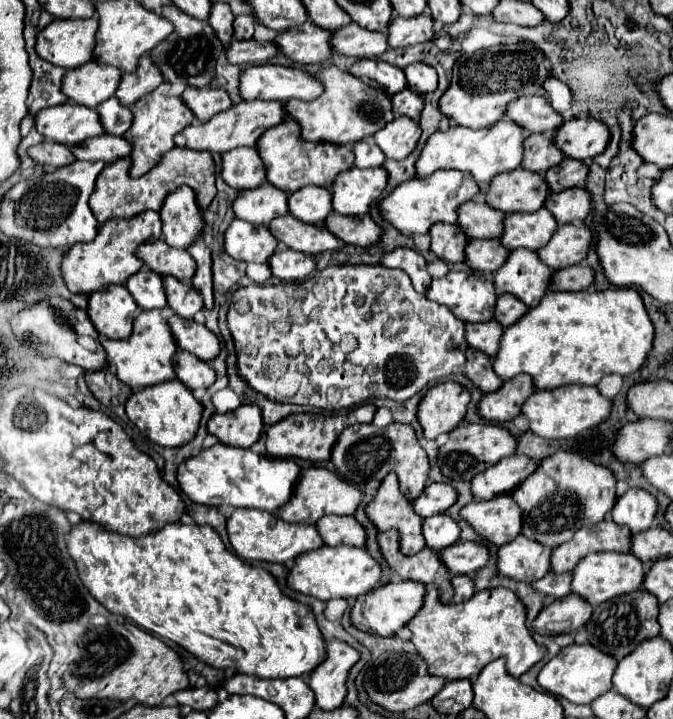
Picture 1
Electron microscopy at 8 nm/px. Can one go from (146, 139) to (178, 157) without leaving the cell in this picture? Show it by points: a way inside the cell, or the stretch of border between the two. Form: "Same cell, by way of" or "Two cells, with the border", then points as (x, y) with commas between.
Two cells, with the border (130, 157), (131, 167), (129, 174), (131, 178), (140, 178), (157, 166), (169, 150), (176, 147)

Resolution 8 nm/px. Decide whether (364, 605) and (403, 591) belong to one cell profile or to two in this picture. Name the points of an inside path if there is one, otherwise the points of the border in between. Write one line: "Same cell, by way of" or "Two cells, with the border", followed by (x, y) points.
Same cell, by way of (383, 594)

